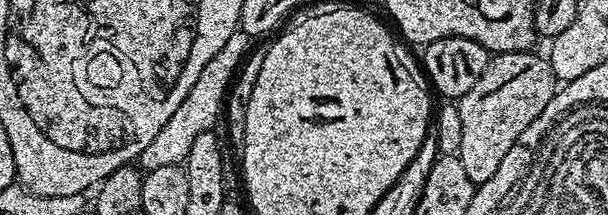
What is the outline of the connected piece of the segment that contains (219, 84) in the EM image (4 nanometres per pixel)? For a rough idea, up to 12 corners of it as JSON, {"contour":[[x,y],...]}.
{"contour":[[238,29],[138,156],[141,172],[181,166],[221,122],[249,50]]}

